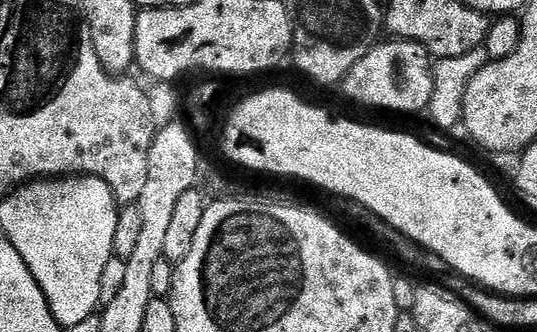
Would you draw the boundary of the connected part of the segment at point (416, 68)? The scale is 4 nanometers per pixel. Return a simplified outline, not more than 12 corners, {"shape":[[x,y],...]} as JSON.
{"shape":[[414,40],[374,44],[345,76],[357,104],[428,109],[434,57]]}

